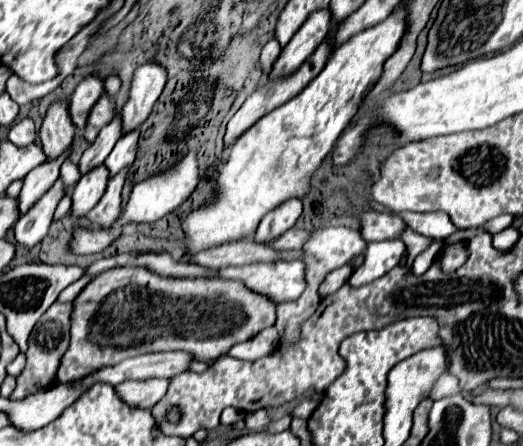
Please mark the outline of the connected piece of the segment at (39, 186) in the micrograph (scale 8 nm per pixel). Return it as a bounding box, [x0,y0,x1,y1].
[18,151,70,217]

